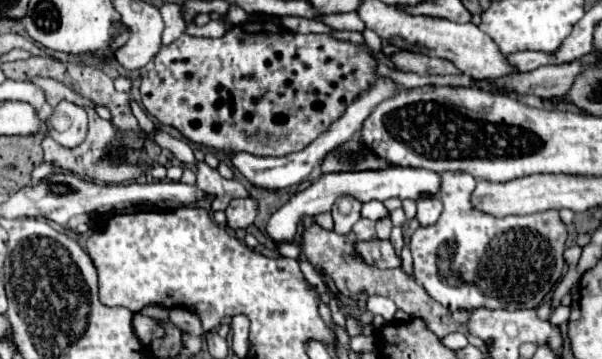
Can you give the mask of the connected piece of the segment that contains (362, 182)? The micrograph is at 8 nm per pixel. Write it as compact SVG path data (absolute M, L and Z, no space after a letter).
M385 167L385 169L367 169L367 171L339 171L339 173L325 173L315 183L311 183L305 191L295 193L267 223L267 233L277 243L291 241L297 233L297 223L305 215L319 215L331 211L331 205L337 197L351 195L363 203L367 201L385 201L391 197L397 199L419 199L423 195L439 195L441 193L441 175L431 173L425 169L403 169L403 167Z

